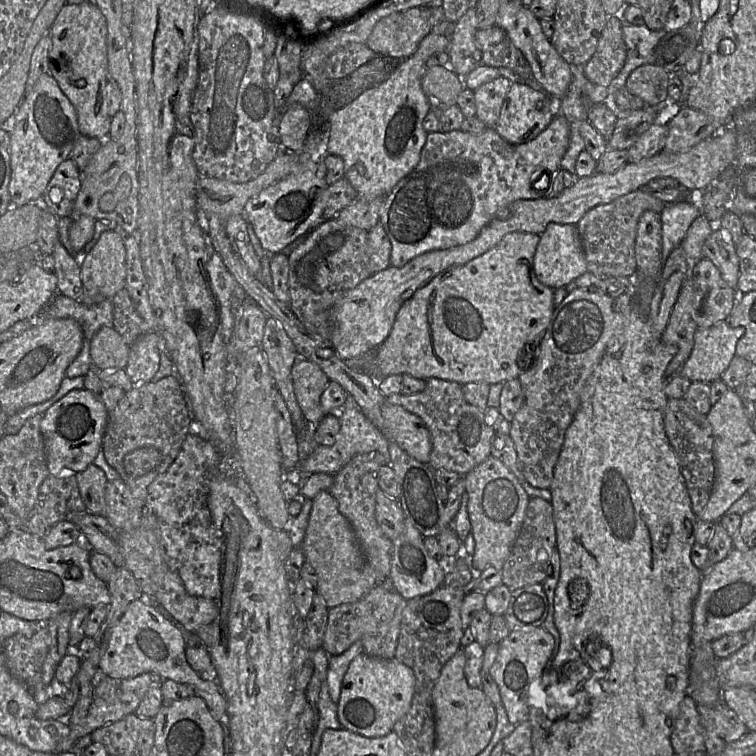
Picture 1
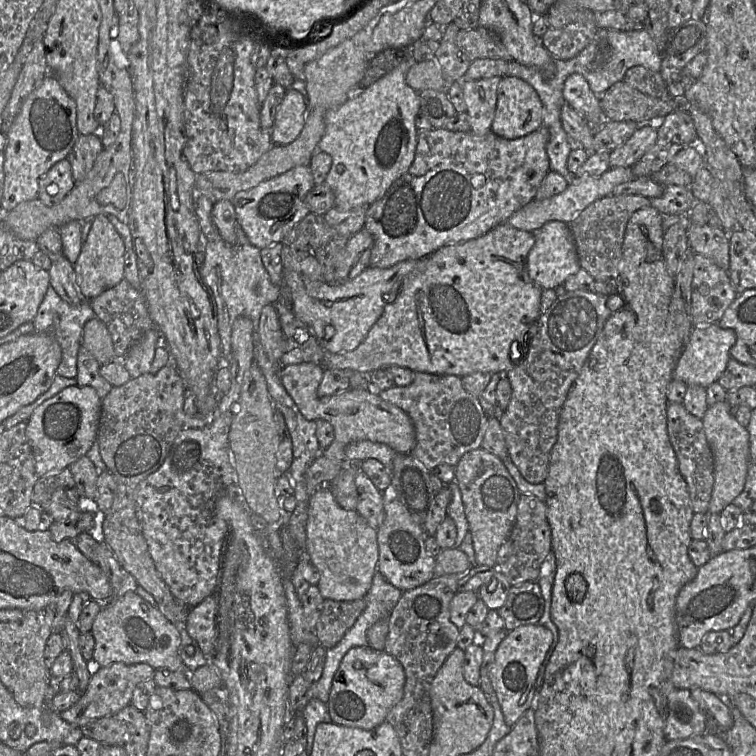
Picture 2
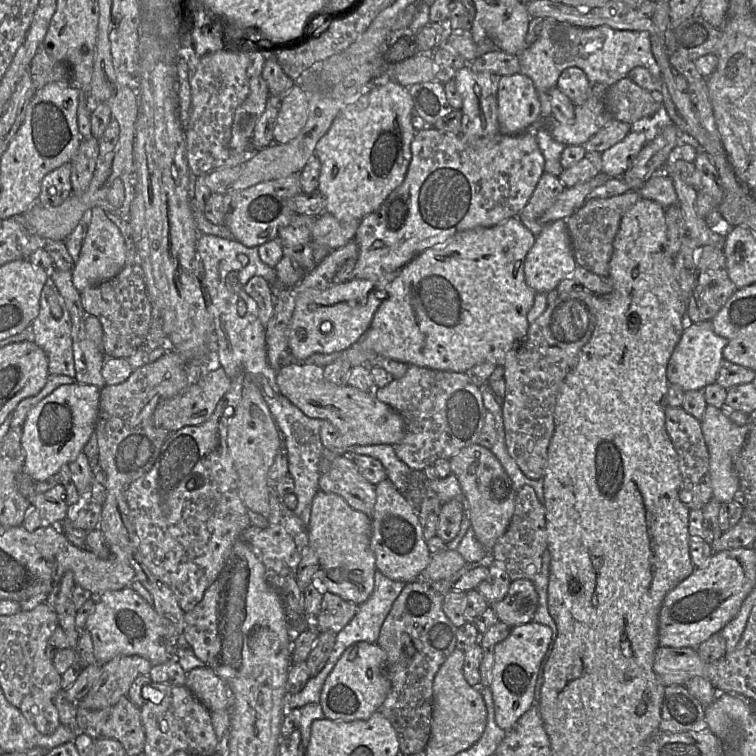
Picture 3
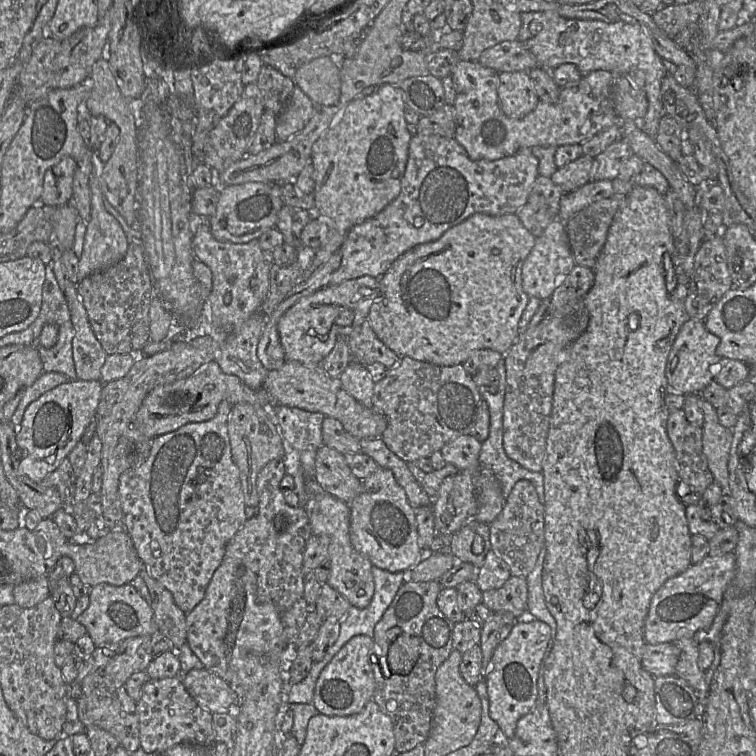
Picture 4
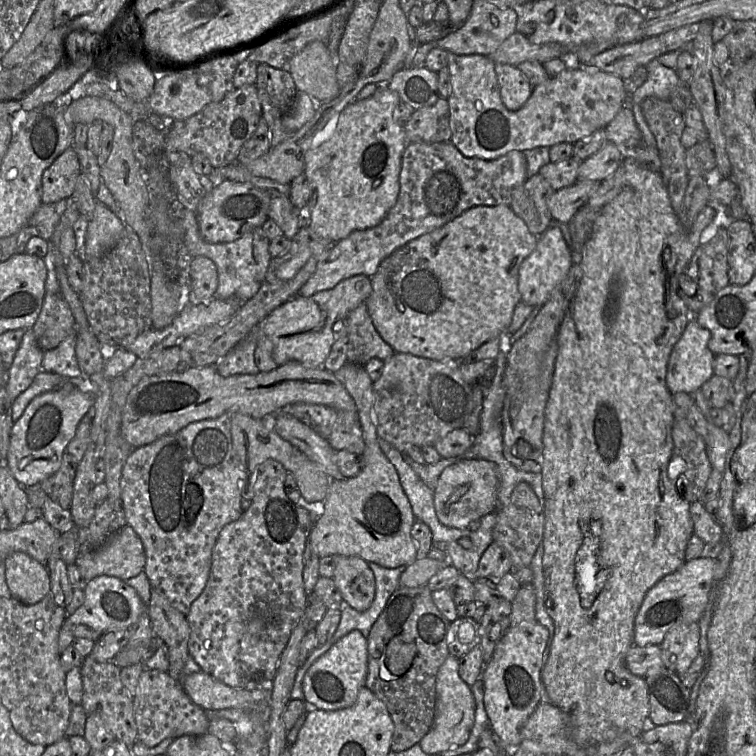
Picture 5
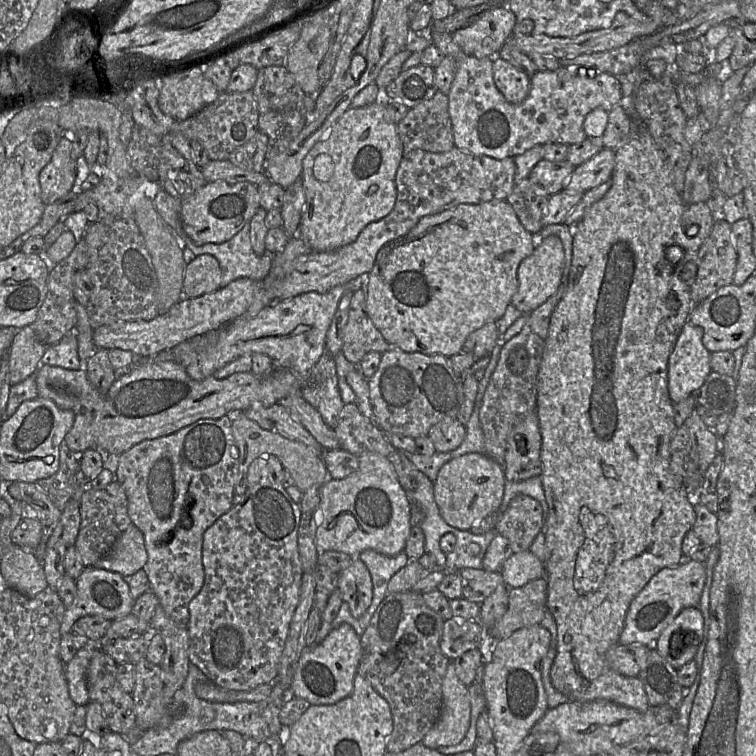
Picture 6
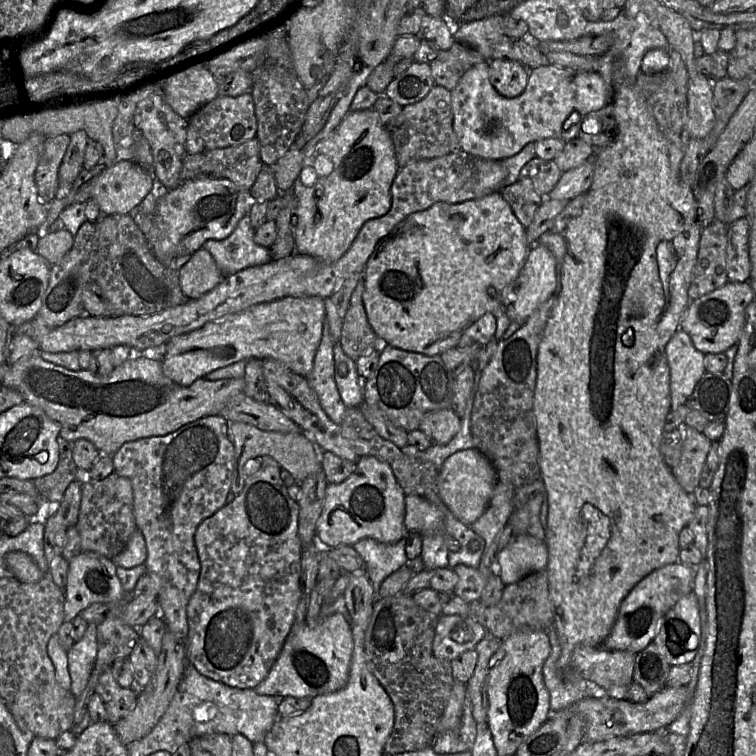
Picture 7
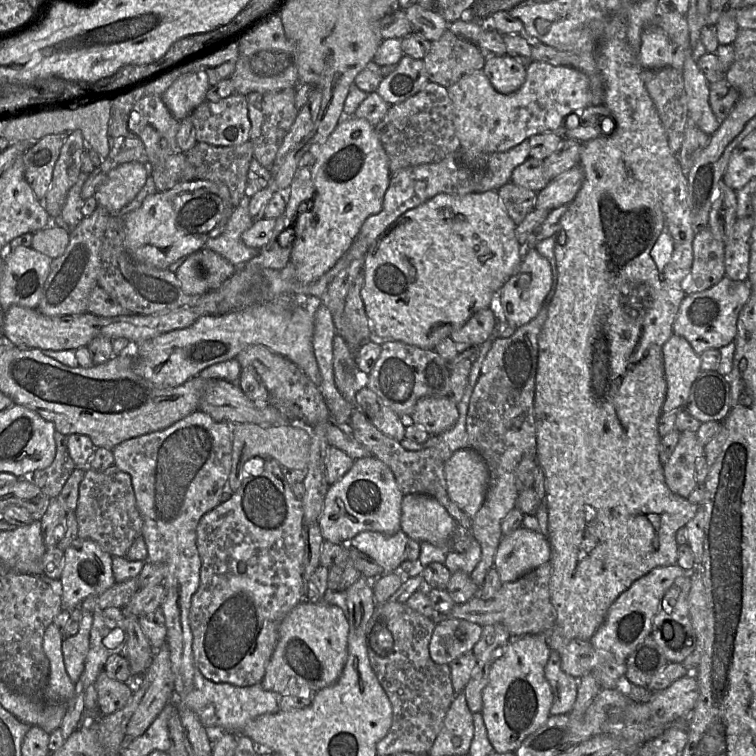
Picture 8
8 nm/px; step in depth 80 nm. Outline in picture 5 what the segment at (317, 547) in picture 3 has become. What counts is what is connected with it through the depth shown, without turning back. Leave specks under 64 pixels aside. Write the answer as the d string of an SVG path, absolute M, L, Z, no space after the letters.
M338 556L332 577L342 599L353 609L367 610L375 596L375 577L369 563L357 556Z

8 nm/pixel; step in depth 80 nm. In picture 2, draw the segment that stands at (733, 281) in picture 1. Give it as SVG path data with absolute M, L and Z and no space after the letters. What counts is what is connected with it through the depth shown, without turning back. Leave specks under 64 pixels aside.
M689 220L687 237L694 252L711 259L724 271L729 271L730 235L722 227L692 224Z

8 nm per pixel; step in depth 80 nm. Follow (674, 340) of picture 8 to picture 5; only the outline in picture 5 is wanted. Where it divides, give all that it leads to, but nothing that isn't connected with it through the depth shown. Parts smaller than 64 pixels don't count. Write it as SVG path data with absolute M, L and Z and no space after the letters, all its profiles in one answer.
M694 318L688 321L680 339L671 351L667 365L666 384L672 395L678 392L693 395L714 375L715 355L708 347L710 339L711 332L708 329L700 326Z

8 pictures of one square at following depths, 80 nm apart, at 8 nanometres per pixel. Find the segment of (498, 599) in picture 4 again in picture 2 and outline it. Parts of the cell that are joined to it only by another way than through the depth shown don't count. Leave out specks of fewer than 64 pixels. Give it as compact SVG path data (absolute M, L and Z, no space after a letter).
M537 581L512 586L505 604L497 610L503 618L505 629L539 624L545 608L544 598Z

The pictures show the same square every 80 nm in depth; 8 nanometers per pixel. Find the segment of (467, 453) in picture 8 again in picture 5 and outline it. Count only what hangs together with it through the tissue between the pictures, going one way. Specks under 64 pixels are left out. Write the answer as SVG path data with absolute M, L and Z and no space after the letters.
M463 458L446 467L434 489L434 505L439 521L446 527L466 529L487 514L497 514L498 487L498 473L490 461Z

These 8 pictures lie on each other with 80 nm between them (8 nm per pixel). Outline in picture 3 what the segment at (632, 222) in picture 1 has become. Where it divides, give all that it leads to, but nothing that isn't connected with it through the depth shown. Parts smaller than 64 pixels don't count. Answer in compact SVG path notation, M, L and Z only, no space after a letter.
M629 191L607 199L590 199L566 220L577 266L600 277L609 276L613 242L625 213L639 200L638 191Z

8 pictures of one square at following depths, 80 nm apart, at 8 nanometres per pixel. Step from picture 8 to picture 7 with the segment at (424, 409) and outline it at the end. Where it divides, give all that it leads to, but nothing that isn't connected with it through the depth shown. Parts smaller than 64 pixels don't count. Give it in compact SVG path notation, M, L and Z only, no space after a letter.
M452 408L437 410L425 414L419 429L424 432L433 443L447 444L461 428L459 418Z

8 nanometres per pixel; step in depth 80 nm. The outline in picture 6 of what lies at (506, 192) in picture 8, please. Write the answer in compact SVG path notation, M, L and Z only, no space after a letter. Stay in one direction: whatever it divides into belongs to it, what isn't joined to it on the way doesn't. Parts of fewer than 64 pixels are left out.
M527 178L515 185L506 201L513 207L525 230L537 235L543 228L542 217L550 196Z

